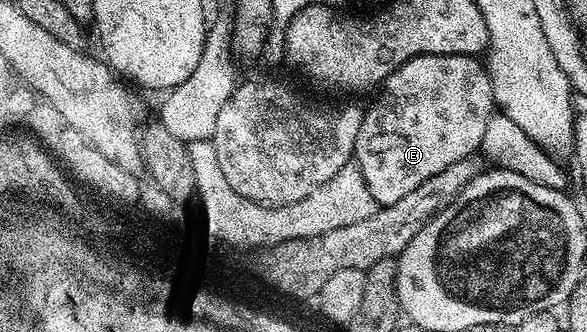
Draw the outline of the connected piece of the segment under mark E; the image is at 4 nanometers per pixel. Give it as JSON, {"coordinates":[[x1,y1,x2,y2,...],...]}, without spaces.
{"coordinates":[[417,55,412,57,404,65,400,65,386,79,385,83,381,84,380,92,382,96,375,101,369,108,365,108,362,124,360,125,360,133,354,142,353,158,356,160,356,165,360,169,363,177,367,181,379,179,382,183,391,183,394,187,399,187,399,192,408,192,415,190,422,182,428,181,434,175,448,169,452,164,460,162,461,159,469,159,477,152,482,144,484,129,488,125,491,115,495,114,496,104,494,101,494,86,490,80,490,72,484,66,481,58,472,55]]}

